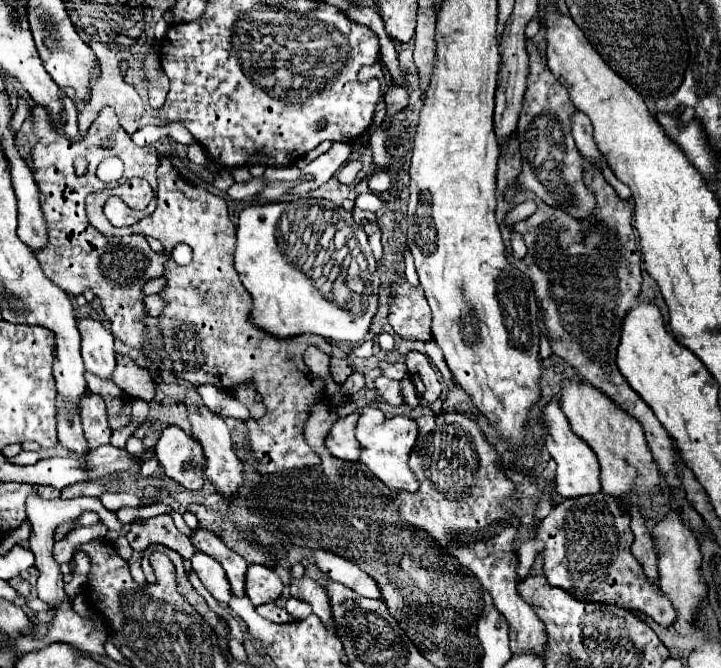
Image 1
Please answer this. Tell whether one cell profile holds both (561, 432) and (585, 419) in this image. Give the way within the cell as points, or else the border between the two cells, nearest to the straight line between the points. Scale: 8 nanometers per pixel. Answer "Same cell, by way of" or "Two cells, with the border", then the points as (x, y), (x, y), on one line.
Two cells, with the border (560, 400), (561, 409), (567, 416), (571, 429), (591, 446), (591, 449), (593, 449), (597, 456), (600, 465), (602, 492)

